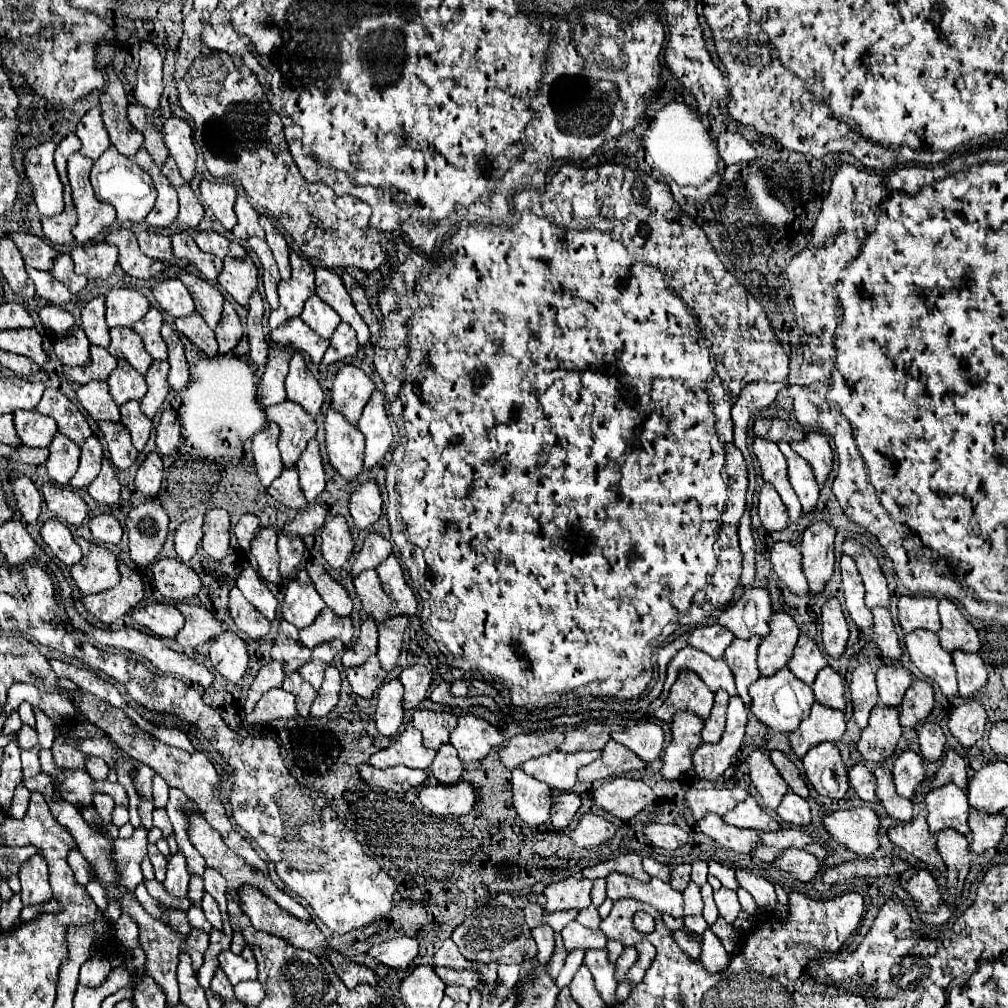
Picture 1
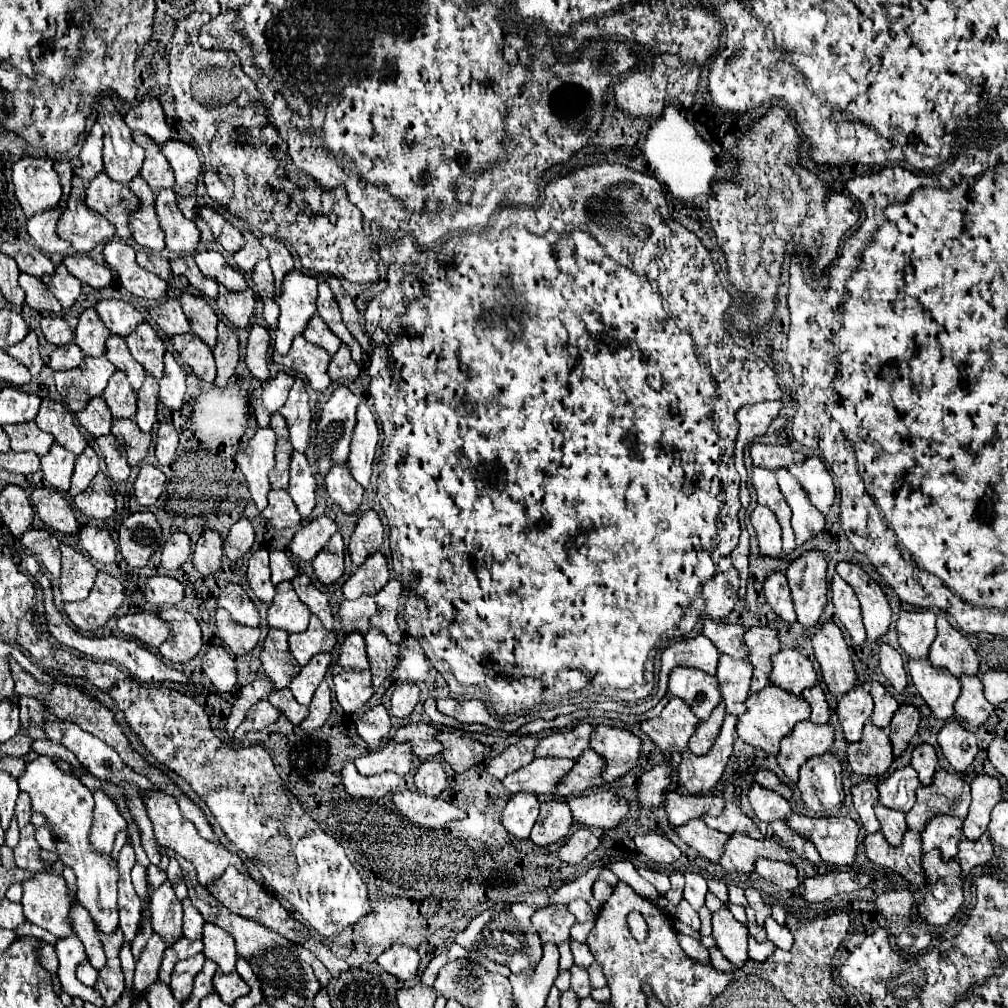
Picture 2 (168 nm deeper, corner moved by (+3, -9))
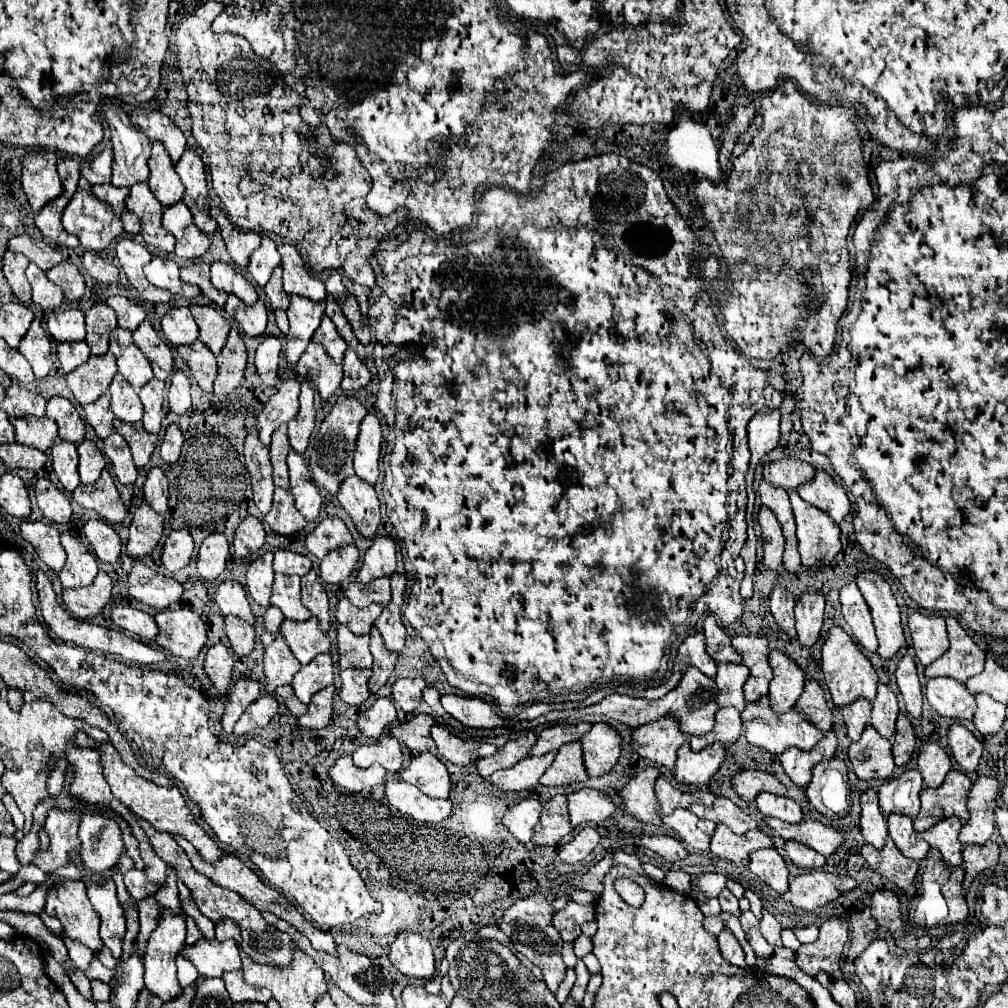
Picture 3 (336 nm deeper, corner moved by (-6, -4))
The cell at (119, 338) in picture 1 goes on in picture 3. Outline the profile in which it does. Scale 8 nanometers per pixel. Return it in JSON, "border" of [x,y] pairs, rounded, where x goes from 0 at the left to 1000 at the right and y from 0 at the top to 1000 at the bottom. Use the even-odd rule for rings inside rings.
{"border":[[[114,325],[108,335],[108,347],[116,355],[118,369],[134,387],[144,383],[144,379],[148,379],[152,375],[150,361],[146,359],[142,349],[134,343],[130,329],[126,329],[122,325]]]}

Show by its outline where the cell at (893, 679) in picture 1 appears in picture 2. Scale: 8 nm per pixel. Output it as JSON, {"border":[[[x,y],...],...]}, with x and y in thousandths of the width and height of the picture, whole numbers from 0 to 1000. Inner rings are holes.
{"border":[[[871,676],[863,678],[863,688],[867,691],[867,707],[865,707],[865,715],[871,721],[881,721],[887,707],[891,705],[891,695],[887,693],[887,689]]]}

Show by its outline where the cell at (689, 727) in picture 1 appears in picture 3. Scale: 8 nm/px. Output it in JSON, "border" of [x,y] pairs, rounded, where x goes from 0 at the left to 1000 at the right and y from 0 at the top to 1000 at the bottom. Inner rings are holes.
{"border":[[[640,762],[632,766],[616,784],[614,790],[618,794],[620,806],[634,815],[654,819],[656,810],[654,810],[654,800],[650,800],[650,772],[656,770],[652,762]]]}

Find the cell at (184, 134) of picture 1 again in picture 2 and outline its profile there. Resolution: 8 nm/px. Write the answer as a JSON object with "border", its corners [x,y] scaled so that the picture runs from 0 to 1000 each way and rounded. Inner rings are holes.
{"border":[[[177,138],[165,140],[159,146],[159,150],[169,160],[169,164],[175,172],[173,189],[175,189],[175,193],[181,193],[181,195],[175,195],[177,205],[183,211],[183,215],[192,217],[194,215],[194,195],[192,195],[194,180],[196,180],[196,174],[200,172],[196,152],[190,148],[190,144],[177,140]]]}

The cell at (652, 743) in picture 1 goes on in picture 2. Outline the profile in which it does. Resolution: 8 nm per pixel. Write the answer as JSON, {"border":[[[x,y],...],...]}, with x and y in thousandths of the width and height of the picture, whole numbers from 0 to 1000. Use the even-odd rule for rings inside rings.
{"border":[[[595,719],[589,723],[585,741],[595,747],[603,761],[599,765],[599,775],[607,777],[627,765],[637,749],[637,733],[629,727],[605,719]]]}

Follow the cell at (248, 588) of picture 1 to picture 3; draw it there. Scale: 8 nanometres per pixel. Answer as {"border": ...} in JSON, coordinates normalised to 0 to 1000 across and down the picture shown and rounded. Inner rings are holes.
{"border":[[[231,575],[219,577],[217,585],[213,587],[213,597],[215,597],[221,611],[233,609],[247,619],[253,617],[253,611],[249,607],[247,597],[245,597],[245,587],[237,577],[231,577]]]}

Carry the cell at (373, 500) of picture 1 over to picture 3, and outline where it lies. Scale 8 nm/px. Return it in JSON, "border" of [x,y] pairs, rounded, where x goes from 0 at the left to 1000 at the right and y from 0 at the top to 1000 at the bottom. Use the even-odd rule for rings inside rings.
{"border":[[[374,532],[360,554],[356,577],[366,579],[372,573],[388,571],[392,567],[392,538],[386,532]]]}

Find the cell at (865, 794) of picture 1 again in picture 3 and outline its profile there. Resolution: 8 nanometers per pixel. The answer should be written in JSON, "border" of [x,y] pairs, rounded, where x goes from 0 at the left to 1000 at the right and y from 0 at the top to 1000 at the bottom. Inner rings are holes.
{"border":[[[862,782],[854,790],[854,827],[860,837],[874,843],[878,839],[882,827],[880,827],[880,813],[876,812],[870,798],[872,798],[870,786]]]}

